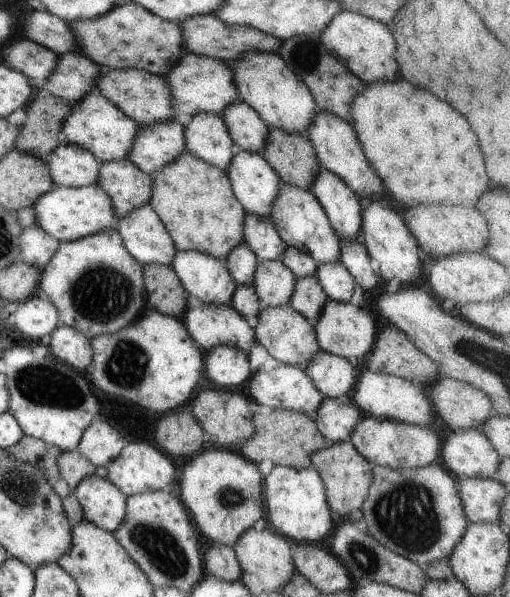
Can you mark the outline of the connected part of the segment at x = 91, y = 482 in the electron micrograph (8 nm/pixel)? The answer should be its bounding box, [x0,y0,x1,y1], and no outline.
[73,474,127,533]

